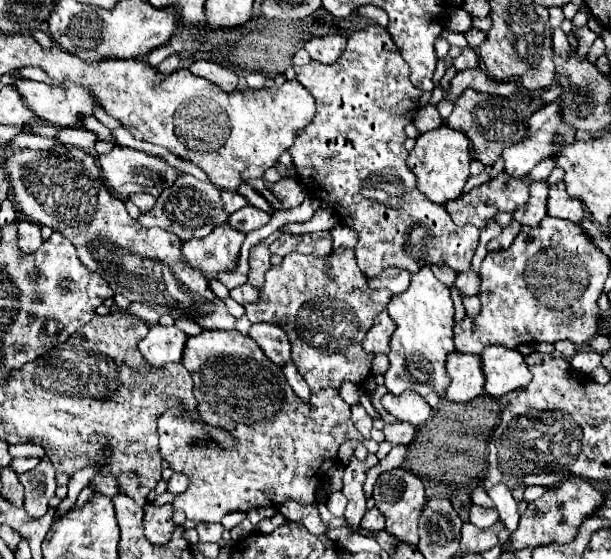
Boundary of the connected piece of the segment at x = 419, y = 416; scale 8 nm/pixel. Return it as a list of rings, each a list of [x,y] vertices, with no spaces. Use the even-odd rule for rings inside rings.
[[[405,390],[399,396],[387,392],[381,398],[381,404],[383,404],[387,414],[391,414],[397,420],[409,422],[413,426],[419,426],[419,424],[427,422],[429,416],[431,416],[431,406],[413,390]]]

